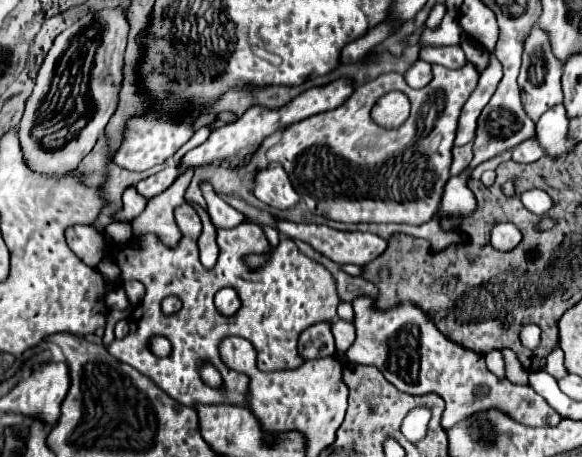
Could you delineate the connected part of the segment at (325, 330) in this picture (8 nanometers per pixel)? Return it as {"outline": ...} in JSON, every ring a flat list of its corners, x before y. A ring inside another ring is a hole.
{"outline":[[323,321,305,329,299,337,299,353,301,357,319,359,335,355,335,339,331,333,331,321]]}

